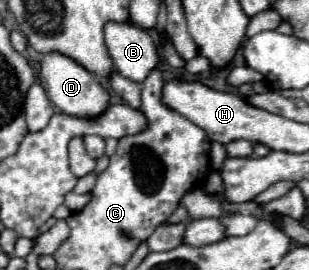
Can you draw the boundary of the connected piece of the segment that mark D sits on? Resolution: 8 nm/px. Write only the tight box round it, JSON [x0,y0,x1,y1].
[41,52,109,120]

